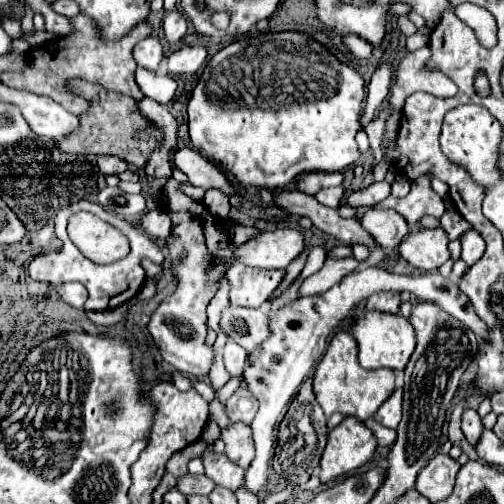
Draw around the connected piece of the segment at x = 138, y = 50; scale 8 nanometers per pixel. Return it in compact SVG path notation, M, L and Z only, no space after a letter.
M152 36L152 38L146 38L142 40L136 48L134 48L134 60L138 62L138 66L150 70L150 72L156 72L164 60L164 46L162 42Z

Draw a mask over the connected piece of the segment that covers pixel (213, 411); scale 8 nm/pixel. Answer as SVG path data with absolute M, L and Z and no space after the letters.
M212 400L212 402L210 402L210 418L218 424L220 430L228 428L228 424L230 424L230 420L228 420L228 416L226 416L226 412L224 412L224 406L222 406L222 402L218 402L218 400Z

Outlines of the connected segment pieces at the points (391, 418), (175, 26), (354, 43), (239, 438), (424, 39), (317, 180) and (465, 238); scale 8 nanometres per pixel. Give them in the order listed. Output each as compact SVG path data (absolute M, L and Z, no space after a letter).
M396 388L392 398L388 398L384 406L380 406L374 420L386 428L396 428L400 424L400 418L402 418L402 398L400 398L400 388Z
M178 10L166 12L164 34L166 34L168 44L178 44L180 42L180 38L186 34L186 18L184 18L182 12L178 12Z
M350 34L348 38L344 38L344 42L346 42L348 50L350 50L350 52L352 52L356 58L362 58L362 60L370 58L370 54L372 54L372 44L364 42L360 36Z
M236 424L228 430L224 430L222 440L226 444L224 454L238 466L242 466L244 470L250 466L252 458L254 458L254 442L252 442L252 430L250 426L244 424Z
M423 26L417 30L417 32L406 38L406 48L412 52L420 49L428 43L430 29L427 26Z
M308 172L296 180L296 188L308 195L315 195L320 188L338 186L344 180L340 172Z
M468 230L466 234L460 236L460 242L462 242L462 260L472 266L474 262L480 260L480 256L484 254L484 238L476 232L476 230Z

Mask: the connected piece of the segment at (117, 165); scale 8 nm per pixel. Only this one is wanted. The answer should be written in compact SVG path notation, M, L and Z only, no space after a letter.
M98 156L98 166L104 174L120 174L128 168L128 162L118 156Z

